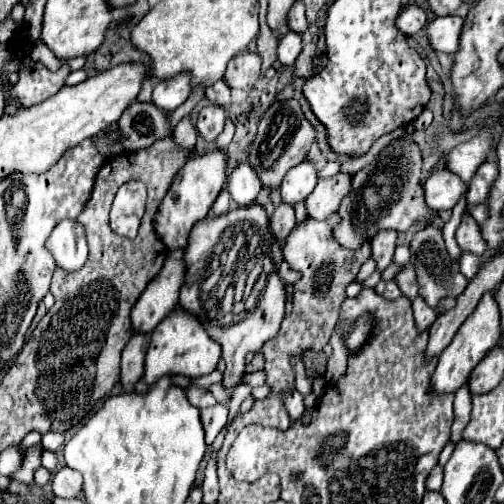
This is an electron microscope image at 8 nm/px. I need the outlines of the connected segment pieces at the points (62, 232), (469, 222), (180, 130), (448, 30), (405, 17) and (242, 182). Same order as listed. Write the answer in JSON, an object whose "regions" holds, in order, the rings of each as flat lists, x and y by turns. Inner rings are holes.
{"regions":[[[60,220,46,240,46,248,52,250,58,268,66,272,82,268,88,258,86,234,82,224,78,220]],[[462,214,462,222,456,230,456,240,458,240,458,246,460,250,466,250,466,252,474,252,474,254,484,254,486,250,486,242,482,240,482,234,480,234,480,226,476,224,476,220,470,216,470,214]],[[184,116,184,118,178,122,178,126,176,126,176,130,174,130,174,140,176,140,182,148,186,148,186,150,194,148,194,144,196,144,196,130,194,130,194,124,192,124,190,116]],[[444,16,434,18,428,24,426,36,434,52,446,52,454,54,460,44,460,32,462,32,462,18,460,16]],[[404,6,404,10,398,14,398,20,396,20,396,28,402,32,402,34,416,34,424,28,428,16,424,12,424,8,420,6]],[[238,164,232,174,228,176,228,186,226,190,230,192,232,200,238,204,238,206,250,206,258,192,260,192,260,182,258,182,258,176,254,174,254,170,250,168,250,164]]]}

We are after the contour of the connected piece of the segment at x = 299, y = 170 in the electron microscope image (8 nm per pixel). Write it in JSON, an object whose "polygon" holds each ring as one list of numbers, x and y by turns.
{"polygon":[[302,162,294,168,290,168,290,172,284,176,282,184,280,184,280,196,284,204,298,204,302,200,308,198,308,194,314,190,316,186,316,168,310,162]]}

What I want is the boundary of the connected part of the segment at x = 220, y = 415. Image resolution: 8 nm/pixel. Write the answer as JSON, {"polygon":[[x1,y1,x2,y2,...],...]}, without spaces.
{"polygon":[[216,404,212,408,204,408,204,410,200,410,200,420,202,420,204,432,206,432,206,444,210,446,214,442,214,438,218,436,218,432,228,422,228,406]]}

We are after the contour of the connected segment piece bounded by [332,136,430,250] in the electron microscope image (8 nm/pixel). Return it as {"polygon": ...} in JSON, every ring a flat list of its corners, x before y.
{"polygon":[[396,138,382,154,352,176,352,190,346,194,338,208,338,224,334,226,334,240,342,248,362,248,380,230,392,228,396,232,408,230,416,218,430,214,422,200,422,154,414,138]]}

